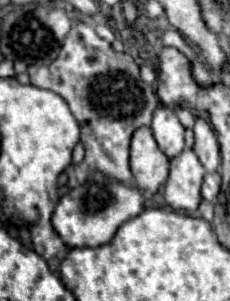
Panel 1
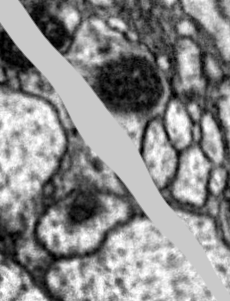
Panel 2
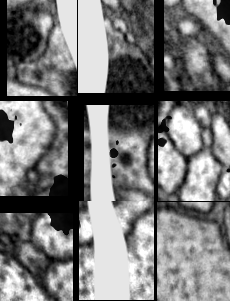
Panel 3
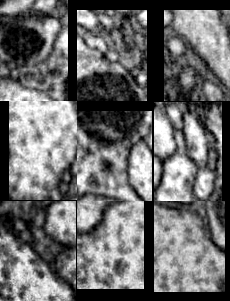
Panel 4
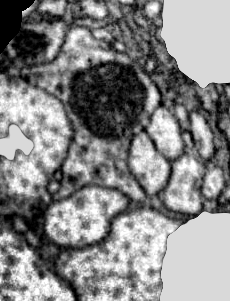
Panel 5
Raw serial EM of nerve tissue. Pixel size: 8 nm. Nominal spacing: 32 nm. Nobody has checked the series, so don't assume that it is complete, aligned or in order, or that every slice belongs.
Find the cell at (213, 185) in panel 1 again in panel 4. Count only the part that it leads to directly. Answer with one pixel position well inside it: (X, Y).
(205, 187)

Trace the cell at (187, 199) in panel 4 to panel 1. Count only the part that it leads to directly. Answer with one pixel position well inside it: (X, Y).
(182, 190)

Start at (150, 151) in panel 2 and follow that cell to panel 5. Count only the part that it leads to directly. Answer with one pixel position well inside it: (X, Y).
(153, 171)

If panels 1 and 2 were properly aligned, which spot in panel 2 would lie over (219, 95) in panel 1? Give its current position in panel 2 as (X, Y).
(228, 88)

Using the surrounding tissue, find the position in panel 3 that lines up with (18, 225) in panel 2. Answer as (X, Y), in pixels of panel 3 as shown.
(15, 227)

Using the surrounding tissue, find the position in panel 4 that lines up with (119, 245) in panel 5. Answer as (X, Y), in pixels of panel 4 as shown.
(109, 233)

